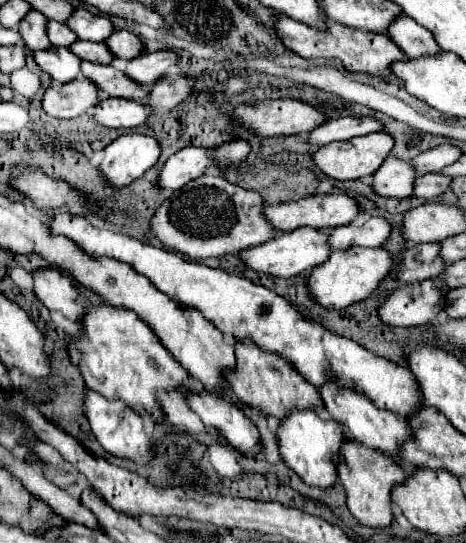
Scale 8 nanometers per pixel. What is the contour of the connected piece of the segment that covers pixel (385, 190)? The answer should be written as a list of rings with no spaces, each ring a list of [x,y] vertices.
[[[387,156],[383,166],[379,166],[373,174],[373,192],[385,198],[409,198],[411,186],[415,180],[415,170],[411,170],[409,162]]]

